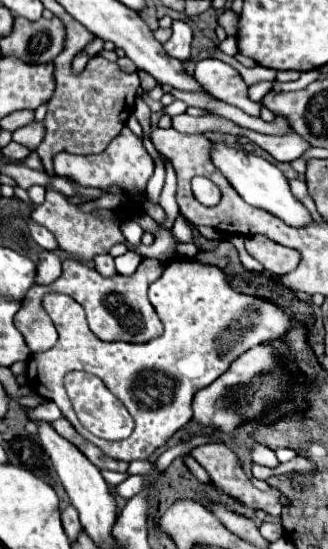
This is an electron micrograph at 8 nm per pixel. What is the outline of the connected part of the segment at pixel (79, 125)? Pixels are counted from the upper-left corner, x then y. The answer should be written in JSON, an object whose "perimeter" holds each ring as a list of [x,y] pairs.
{"perimeter":[[[63,50],[59,54],[59,62],[55,62],[57,88],[55,88],[53,98],[49,100],[49,110],[47,110],[47,116],[45,116],[47,134],[35,150],[41,156],[47,174],[51,174],[51,176],[55,174],[55,172],[51,172],[51,156],[55,156],[55,152],[61,152],[61,150],[67,150],[71,154],[101,154],[101,152],[105,152],[111,138],[115,138],[121,132],[121,128],[125,126],[129,114],[133,112],[135,98],[137,98],[137,88],[141,86],[137,72],[127,74],[115,62],[109,62],[103,56],[93,56],[87,62],[85,70],[75,76],[75,74],[71,74],[71,58],[65,60],[63,56],[73,56],[73,50]]]}

